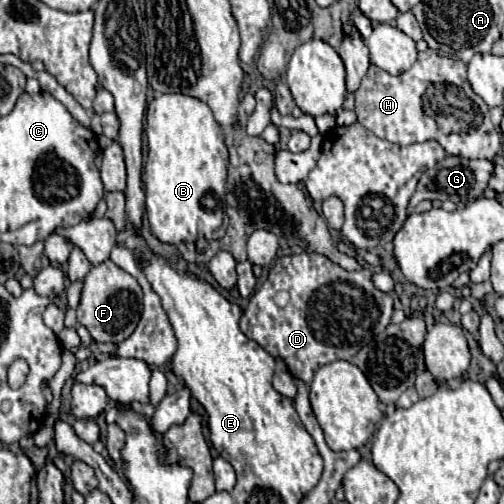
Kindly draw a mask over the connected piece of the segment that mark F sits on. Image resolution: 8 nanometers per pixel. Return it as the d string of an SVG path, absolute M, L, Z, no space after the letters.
M105 260L99 266L93 266L83 280L81 302L77 308L77 322L85 326L95 342L113 342L119 344L129 338L141 318L143 308L143 290L139 282L115 266L111 260Z

